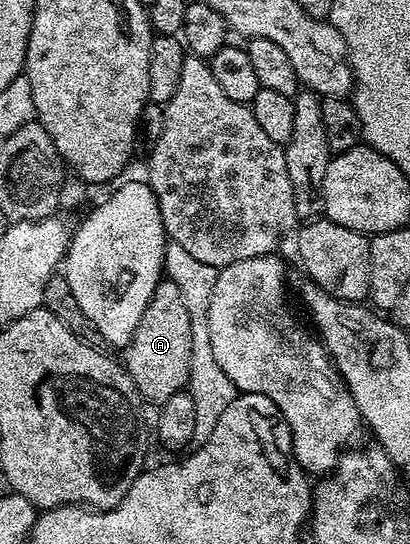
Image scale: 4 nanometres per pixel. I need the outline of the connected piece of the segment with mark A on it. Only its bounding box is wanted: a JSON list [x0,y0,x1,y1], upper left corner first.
[124,279,192,403]

